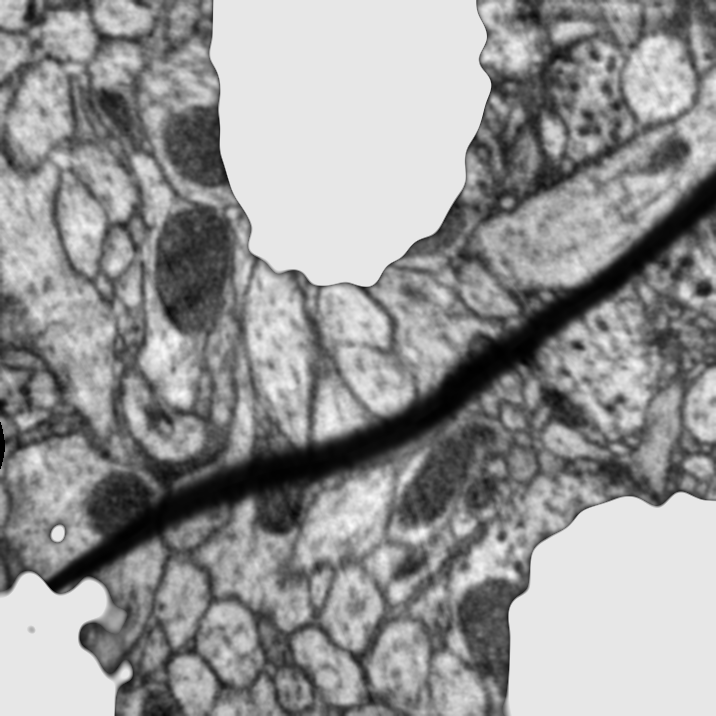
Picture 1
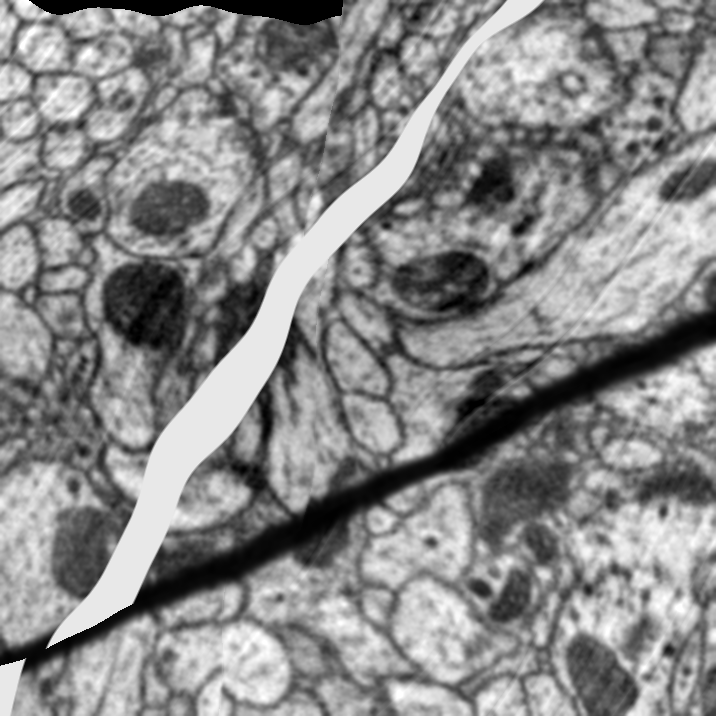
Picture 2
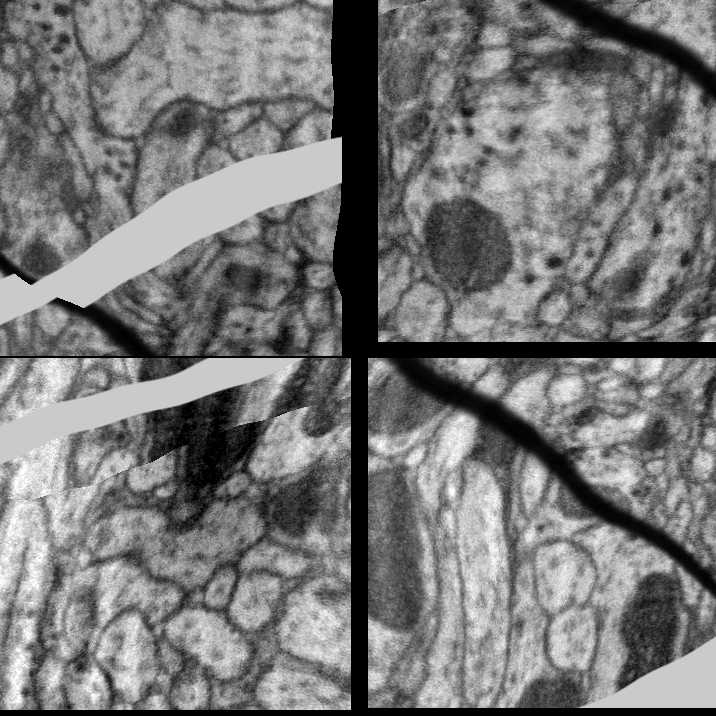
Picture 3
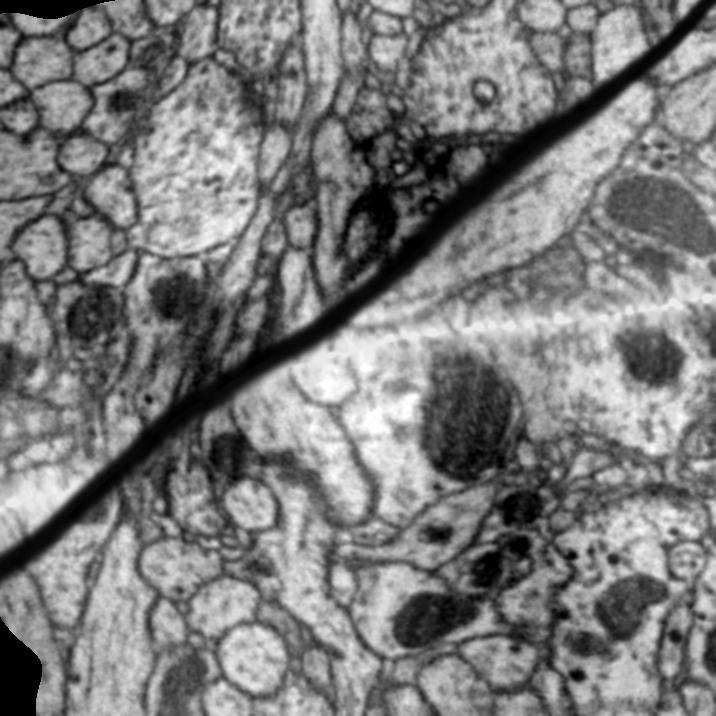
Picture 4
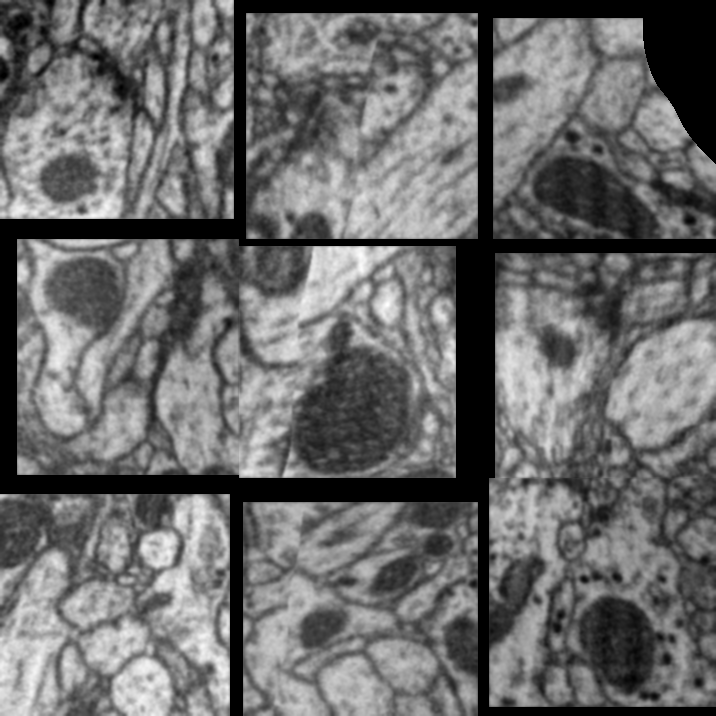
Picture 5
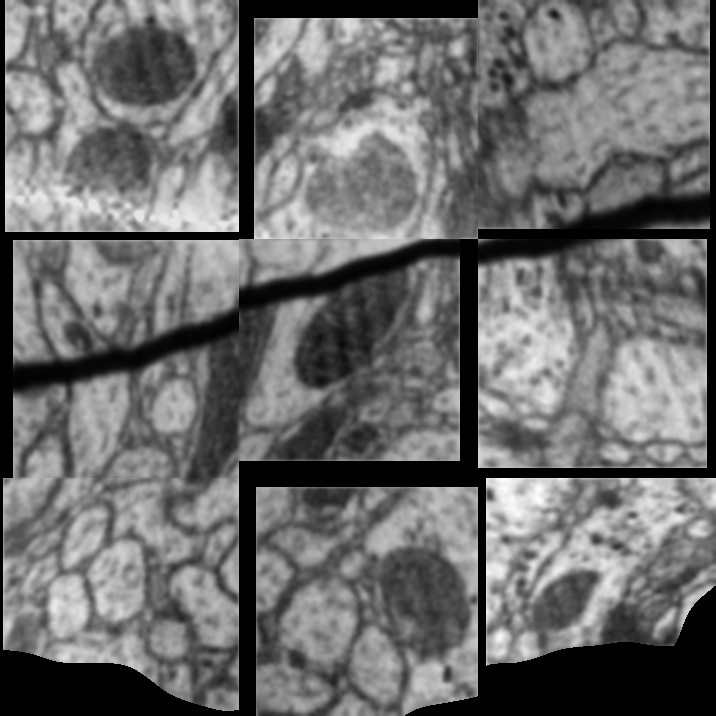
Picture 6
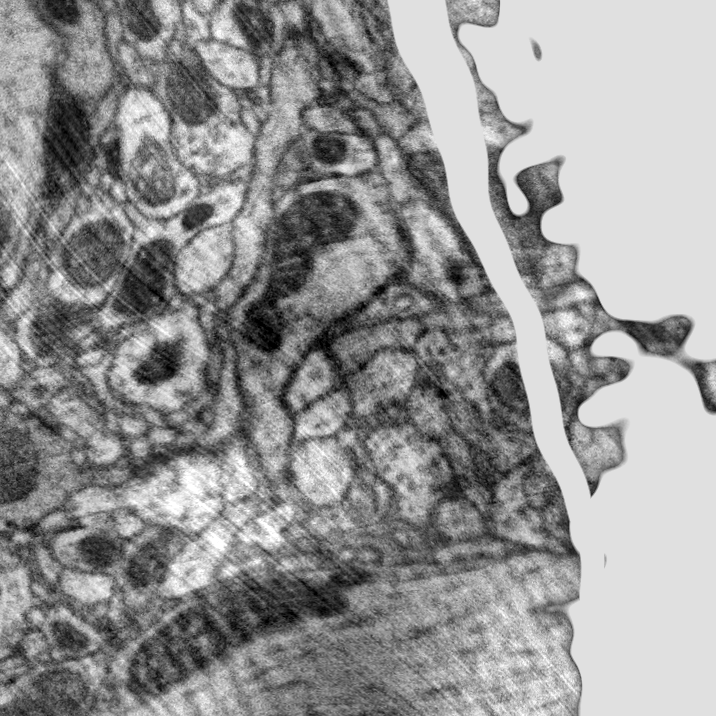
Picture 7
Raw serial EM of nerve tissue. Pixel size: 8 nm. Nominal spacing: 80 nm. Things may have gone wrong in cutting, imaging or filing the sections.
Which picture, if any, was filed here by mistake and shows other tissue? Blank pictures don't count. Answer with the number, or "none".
7

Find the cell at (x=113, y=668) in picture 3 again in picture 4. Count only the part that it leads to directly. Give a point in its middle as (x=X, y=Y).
(x=255, y=657)

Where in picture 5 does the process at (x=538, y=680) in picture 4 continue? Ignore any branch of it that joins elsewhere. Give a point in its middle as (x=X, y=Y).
(x=447, y=705)

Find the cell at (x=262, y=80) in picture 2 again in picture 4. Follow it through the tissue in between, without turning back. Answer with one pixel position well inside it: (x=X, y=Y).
(x=260, y=15)

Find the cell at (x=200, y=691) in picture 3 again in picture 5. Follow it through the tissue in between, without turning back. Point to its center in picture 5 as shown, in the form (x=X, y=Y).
(x=198, y=703)

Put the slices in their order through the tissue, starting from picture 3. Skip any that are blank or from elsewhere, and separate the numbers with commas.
3, 6, 1, 2, 5, 4

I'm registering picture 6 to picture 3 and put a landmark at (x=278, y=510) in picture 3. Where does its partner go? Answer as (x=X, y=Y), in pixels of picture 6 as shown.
(x=294, y=500)

